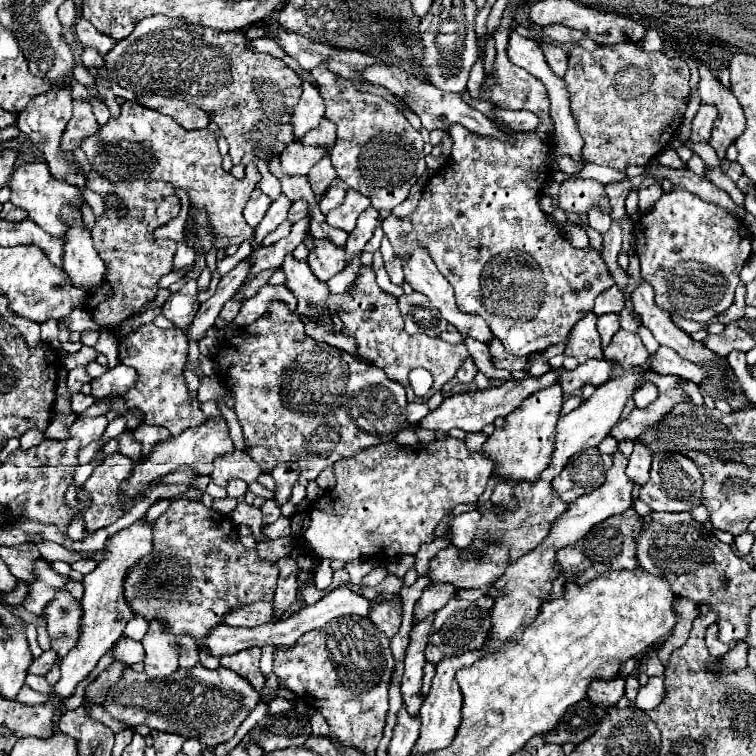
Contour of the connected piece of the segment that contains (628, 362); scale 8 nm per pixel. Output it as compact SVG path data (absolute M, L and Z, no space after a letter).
M627 330L615 332L615 336L611 338L611 344L603 350L603 354L609 360L617 360L619 366L623 366L623 368L643 366L649 358L649 352L645 350L639 334L627 332Z

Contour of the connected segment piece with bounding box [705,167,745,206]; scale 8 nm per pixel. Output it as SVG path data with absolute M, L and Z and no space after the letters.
M706 167L705 175L709 181L727 192L736 204L744 205L745 195L740 191L736 183L721 171L720 167Z

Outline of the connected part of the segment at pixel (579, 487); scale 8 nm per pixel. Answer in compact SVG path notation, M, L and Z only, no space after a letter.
M587 448L575 454L559 476L553 478L551 486L557 496L571 504L579 496L593 492L599 484L603 484L607 470L611 468L611 456L599 452L599 448Z

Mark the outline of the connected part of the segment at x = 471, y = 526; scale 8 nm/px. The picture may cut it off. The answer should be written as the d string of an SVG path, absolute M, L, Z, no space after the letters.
M473 510L467 514L461 514L457 518L453 518L451 528L453 528L453 544L459 548L467 548L473 544L477 528L479 528L479 520L481 520L481 512Z

